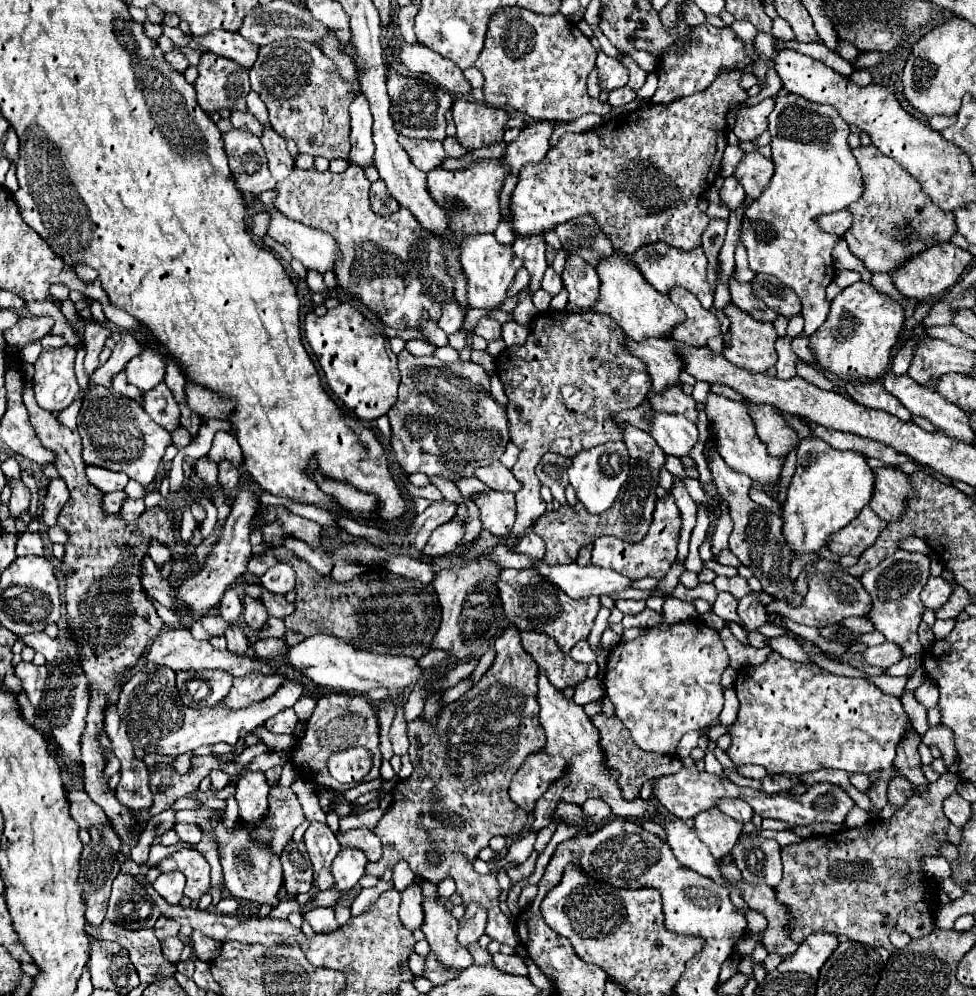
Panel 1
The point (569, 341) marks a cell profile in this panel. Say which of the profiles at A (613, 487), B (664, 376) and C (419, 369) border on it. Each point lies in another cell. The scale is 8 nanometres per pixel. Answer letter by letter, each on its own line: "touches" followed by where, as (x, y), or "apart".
A: touches (596, 445)
B: touches (638, 359)
C: touches (509, 424)

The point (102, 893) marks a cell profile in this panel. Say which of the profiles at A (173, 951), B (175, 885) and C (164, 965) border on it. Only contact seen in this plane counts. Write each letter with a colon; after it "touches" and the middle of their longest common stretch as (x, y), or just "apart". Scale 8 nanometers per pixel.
A: apart
B: apart
C: touches (95, 926)

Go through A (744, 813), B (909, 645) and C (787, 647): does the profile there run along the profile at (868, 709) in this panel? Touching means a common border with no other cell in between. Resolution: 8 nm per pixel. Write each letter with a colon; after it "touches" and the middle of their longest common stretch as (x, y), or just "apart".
A: apart
B: apart
C: touches (791, 658)

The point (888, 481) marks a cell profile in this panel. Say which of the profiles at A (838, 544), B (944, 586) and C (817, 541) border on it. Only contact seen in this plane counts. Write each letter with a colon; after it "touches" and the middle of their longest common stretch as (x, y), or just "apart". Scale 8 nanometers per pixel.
A: touches (876, 514)
B: apart
C: touches (874, 486)

